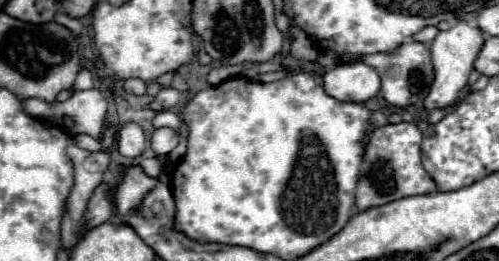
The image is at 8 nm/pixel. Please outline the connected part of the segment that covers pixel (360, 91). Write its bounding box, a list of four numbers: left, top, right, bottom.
[324,64,380,104]

